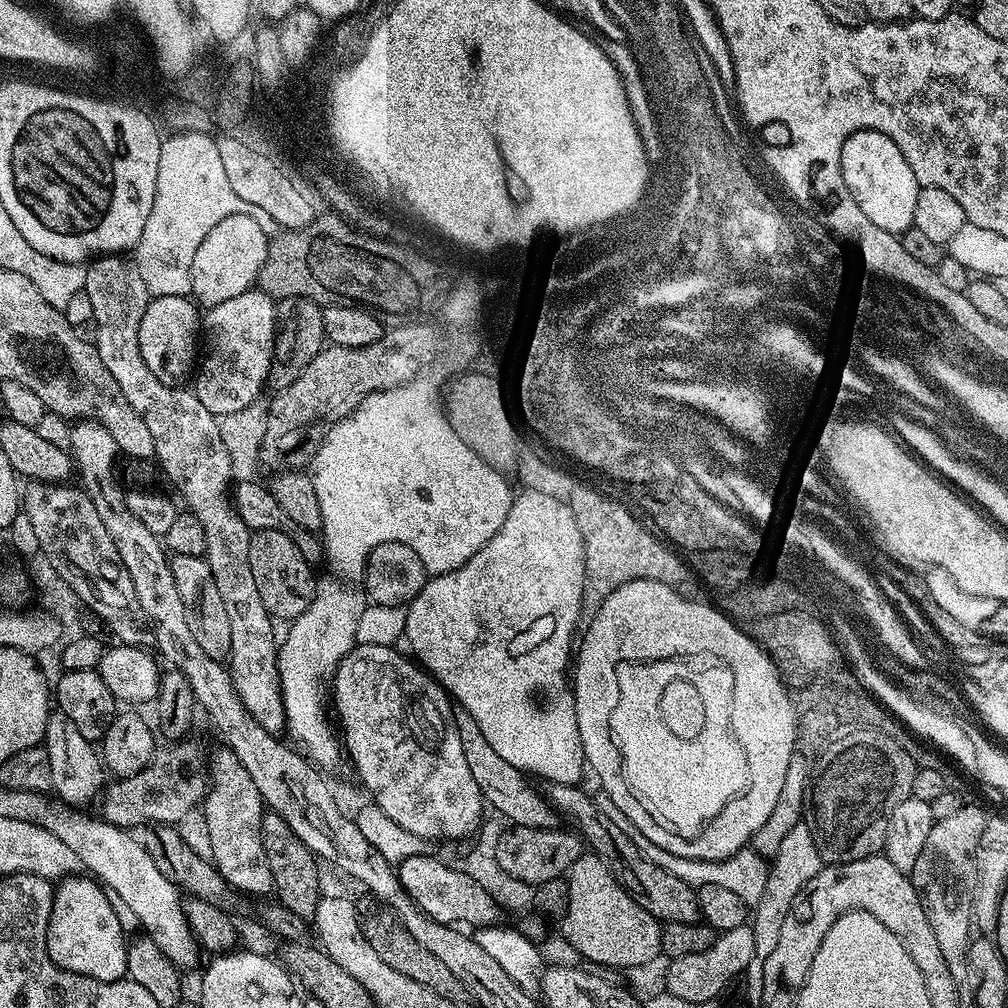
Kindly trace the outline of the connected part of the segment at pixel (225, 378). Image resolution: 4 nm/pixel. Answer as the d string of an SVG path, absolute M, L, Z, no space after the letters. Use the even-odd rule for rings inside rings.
M249 290L238 294L238 298L218 302L203 313L198 359L190 388L212 416L227 418L261 399L260 391L270 380L277 333L277 301L259 290Z

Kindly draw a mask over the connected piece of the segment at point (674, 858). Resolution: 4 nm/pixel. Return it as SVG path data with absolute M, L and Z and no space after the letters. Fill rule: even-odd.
M601 795L598 803L602 814L606 814L606 818L610 818L610 822L614 822L614 826L618 826L626 835L632 837L636 849L650 862L654 862L654 866L662 866L662 870L670 870L670 874L674 874L674 878L682 878L682 882L686 882L691 888L697 890L702 886L723 886L726 890L738 894L738 898L742 898L742 902L746 905L755 906L761 901L761 895L765 891L769 861L765 857L759 856L755 848L751 846L743 848L725 860L682 858L678 854L670 854L670 850L650 842L650 838L637 834L634 825L625 818L622 810L618 810L618 806L614 806L614 802L610 802L608 796Z

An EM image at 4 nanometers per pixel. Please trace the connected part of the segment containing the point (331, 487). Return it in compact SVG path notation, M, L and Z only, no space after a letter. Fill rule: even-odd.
M417 378L410 384L403 384L385 392L372 392L360 405L353 408L349 416L339 417L328 429L323 442L312 455L310 475L314 494L318 496L318 510L322 512L320 532L322 533L326 564L332 567L332 572L336 576L363 577L364 564L368 561L370 550L374 550L374 546L378 546L382 542L402 542L402 546L410 546L410 550L414 550L414 554L418 554L425 573L441 576L442 573L454 570L470 558L474 558L474 554L478 554L478 550L482 550L482 546L486 546L486 542L490 542L490 538L494 538L494 534L498 534L502 522L506 522L506 514L510 514L510 506L514 499L514 491L512 492L511 486L504 481L505 473L496 471L482 458L478 458L478 454L474 450L470 450L470 446L466 446L466 442L462 442L462 438L458 438L458 434L454 434L447 416L442 411L441 401L438 396L436 400L435 390L424 381L424 378Z

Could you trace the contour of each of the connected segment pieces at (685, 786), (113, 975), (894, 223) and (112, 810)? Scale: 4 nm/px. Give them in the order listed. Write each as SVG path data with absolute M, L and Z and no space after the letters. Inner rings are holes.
M649 660L646 664L620 664L618 666L618 706L614 706L614 710L610 714L610 730L614 742L618 746L618 750L622 750L622 770L624 771L624 782L627 791L631 793L635 799L642 802L645 813L652 817L653 824L661 824L667 831L673 834L682 834L683 836L699 837L700 831L705 831L706 826L711 825L712 820L726 806L726 802L730 802L744 788L746 782L746 754L742 754L742 750L730 739L728 740L696 740L690 734L680 736L678 729L672 725L672 716L668 713L668 691L675 684L680 684L685 680L688 684L702 686L706 682L706 672L689 672L685 665L674 666L672 660Z
M73 874L57 883L52 894L52 909L50 922L46 930L46 950L50 958L62 970L82 974L86 978L91 975L101 976L109 982L123 980L128 976L126 933L118 922L118 914L114 914L109 895L95 879L87 875Z
M855 132L842 146L842 178L862 214L876 228L903 234L915 225L921 186L915 180L905 149L896 144L899 143L893 137L881 132Z
M185 738L157 747L156 751L152 753L152 760L138 774L113 779L102 792L104 805L101 806L99 815L103 820L113 824L115 828L136 830L139 824L144 824L143 826L155 826L158 824L176 826L179 825L179 820L186 819L195 808L197 811L201 807L210 781L206 763L206 748L204 752L203 746L192 739Z

